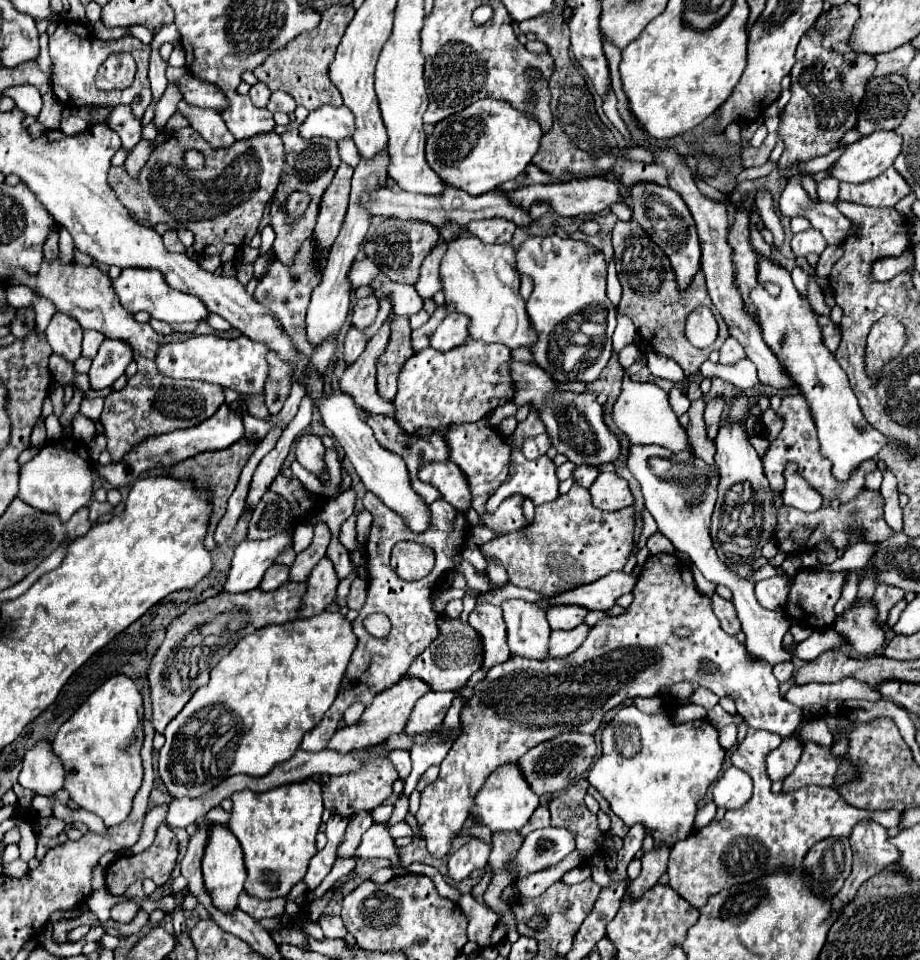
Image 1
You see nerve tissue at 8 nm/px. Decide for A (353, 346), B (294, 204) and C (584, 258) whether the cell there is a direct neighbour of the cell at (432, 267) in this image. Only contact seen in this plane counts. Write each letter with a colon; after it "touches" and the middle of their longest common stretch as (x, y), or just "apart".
A: apart
B: apart
C: apart

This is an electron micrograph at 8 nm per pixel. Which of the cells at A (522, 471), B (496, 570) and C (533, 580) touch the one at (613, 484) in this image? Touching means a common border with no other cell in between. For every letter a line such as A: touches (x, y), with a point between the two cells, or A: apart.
A: apart
B: apart
C: touches (601, 508)

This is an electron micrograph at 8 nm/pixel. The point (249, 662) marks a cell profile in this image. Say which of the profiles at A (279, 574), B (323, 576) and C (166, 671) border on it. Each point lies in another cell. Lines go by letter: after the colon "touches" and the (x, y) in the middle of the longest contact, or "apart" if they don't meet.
A: apart
B: touches (312, 616)
C: touches (218, 662)

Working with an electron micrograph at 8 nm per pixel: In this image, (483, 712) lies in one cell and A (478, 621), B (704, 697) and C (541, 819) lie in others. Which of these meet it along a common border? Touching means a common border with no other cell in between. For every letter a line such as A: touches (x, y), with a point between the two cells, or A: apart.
A: touches (498, 663)
B: touches (709, 689)
C: apart

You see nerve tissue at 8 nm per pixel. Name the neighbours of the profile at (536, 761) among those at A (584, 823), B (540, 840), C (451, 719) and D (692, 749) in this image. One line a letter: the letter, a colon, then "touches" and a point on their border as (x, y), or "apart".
A: touches (569, 785)
B: apart
C: apart
D: touches (589, 768)

